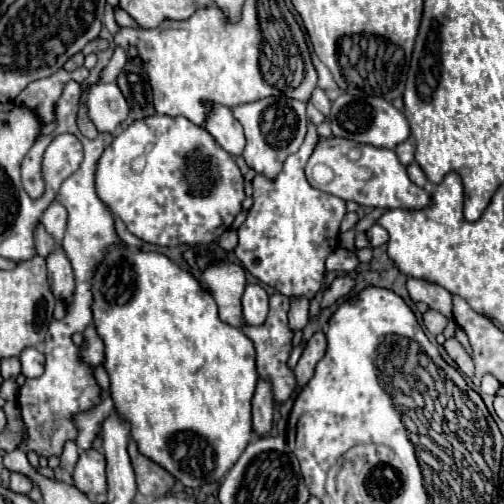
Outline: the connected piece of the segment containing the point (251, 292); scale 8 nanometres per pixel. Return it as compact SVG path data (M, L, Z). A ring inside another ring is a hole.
M247 284L243 292L243 318L247 324L259 326L269 312L269 294L259 284Z

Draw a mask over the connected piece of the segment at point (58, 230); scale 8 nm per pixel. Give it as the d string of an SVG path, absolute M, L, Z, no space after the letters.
M51 202L51 206L45 210L41 218L41 224L57 242L61 242L65 228L67 228L67 210L59 202Z

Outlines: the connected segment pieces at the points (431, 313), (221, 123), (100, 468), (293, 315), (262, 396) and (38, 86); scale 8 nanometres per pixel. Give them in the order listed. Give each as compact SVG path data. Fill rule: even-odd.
M429 308L429 310L423 314L423 324L427 326L427 330L429 330L433 336L437 336L437 334L441 334L441 332L445 330L447 318L445 318L441 312Z
M213 104L213 108L207 112L205 130L217 140L221 148L225 148L231 156L239 156L245 148L245 134L243 126L233 118L231 110L221 104Z
M89 448L79 454L79 460L73 470L75 486L83 494L103 494L107 490L105 480L105 458L101 452Z
M293 298L291 310L289 310L289 328L297 332L297 330L303 330L307 322L309 322L309 300Z
M259 380L257 390L253 396L253 430L257 436L265 436L273 424L273 396L271 396L271 382Z
M61 68L59 72L55 72L43 80L31 82L15 98L15 104L33 110L39 116L41 124L49 124L55 120L55 102L61 96L65 82L69 82L69 80L71 80L71 74Z

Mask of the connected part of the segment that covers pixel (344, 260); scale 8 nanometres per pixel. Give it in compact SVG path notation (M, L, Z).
M337 248L329 258L327 258L327 270L345 270L345 272L351 272L355 270L359 264L359 258L355 252L351 250L345 250L345 248Z

